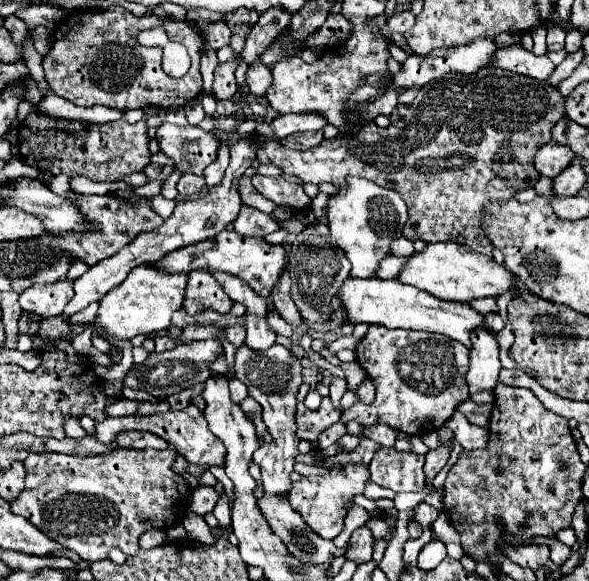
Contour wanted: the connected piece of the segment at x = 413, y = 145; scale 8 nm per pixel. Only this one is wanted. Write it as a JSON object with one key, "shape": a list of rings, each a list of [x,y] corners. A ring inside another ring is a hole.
{"shape":[[[481,68],[481,72],[477,72],[473,76],[457,76],[457,74],[453,74],[453,76],[445,76],[445,80],[435,80],[433,84],[427,84],[417,94],[417,106],[415,104],[409,104],[409,106],[401,104],[401,106],[397,106],[393,110],[391,124],[387,128],[379,128],[375,122],[369,122],[359,132],[355,132],[351,136],[335,136],[335,138],[323,140],[319,146],[315,146],[311,150],[303,150],[303,152],[285,148],[283,144],[279,144],[273,138],[265,136],[265,148],[261,148],[261,152],[257,152],[257,160],[261,164],[275,164],[285,174],[293,174],[293,176],[301,178],[303,182],[313,182],[313,184],[331,182],[337,188],[341,188],[345,184],[347,176],[367,178],[367,180],[377,182],[381,186],[385,186],[385,188],[393,188],[393,190],[401,192],[409,214],[409,219],[403,228],[405,238],[409,238],[409,240],[421,238],[425,242],[443,242],[443,240],[455,240],[455,242],[463,242],[463,244],[475,244],[477,242],[477,244],[485,246],[485,244],[489,244],[489,238],[481,230],[481,212],[485,208],[485,202],[489,202],[489,200],[509,200],[519,190],[535,186],[535,182],[539,180],[539,172],[537,172],[537,168],[533,164],[533,156],[535,156],[539,146],[543,146],[547,140],[551,140],[551,128],[563,116],[565,116],[565,98],[561,98],[559,90],[555,86],[551,86],[549,82],[545,82],[545,80],[541,82],[541,80],[535,80],[535,78],[529,78],[529,76],[521,76],[521,74],[515,74],[515,72],[507,72],[507,70],[501,70],[501,68]]]}

